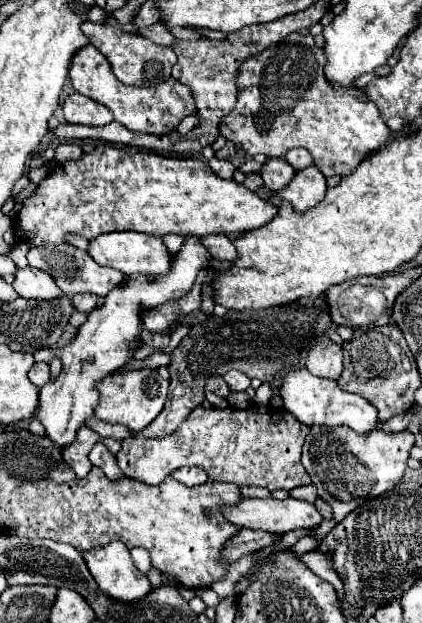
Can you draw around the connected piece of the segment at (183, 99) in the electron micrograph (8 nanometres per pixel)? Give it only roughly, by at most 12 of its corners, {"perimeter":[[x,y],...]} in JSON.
{"perimeter":[[96,47],[68,69],[78,93],[130,131],[172,133],[196,109],[190,87],[126,87]]}

